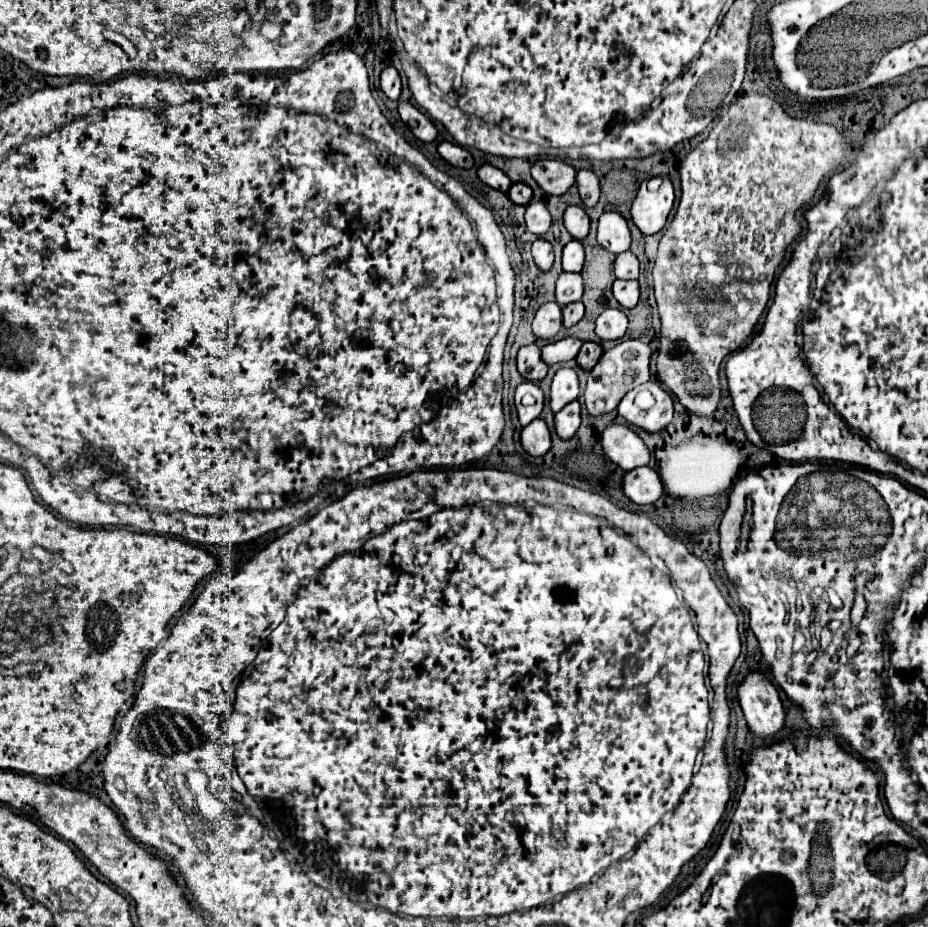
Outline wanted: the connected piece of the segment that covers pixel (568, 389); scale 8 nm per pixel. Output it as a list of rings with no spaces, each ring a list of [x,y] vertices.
[[[561,367],[551,383],[551,395],[549,395],[549,405],[551,411],[557,413],[559,409],[563,409],[567,403],[575,401],[579,395],[579,381],[573,369],[569,367]]]

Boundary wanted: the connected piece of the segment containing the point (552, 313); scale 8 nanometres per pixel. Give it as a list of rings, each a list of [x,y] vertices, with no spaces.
[[[545,303],[539,307],[533,319],[533,333],[539,339],[553,339],[563,327],[561,307],[557,303]]]

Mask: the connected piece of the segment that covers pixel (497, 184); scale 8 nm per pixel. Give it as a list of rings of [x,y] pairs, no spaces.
[[[481,165],[479,171],[477,171],[477,175],[479,175],[479,179],[485,185],[489,185],[489,187],[501,191],[501,193],[507,193],[509,187],[511,187],[511,179],[503,171],[499,171],[497,167],[493,167],[493,165]]]

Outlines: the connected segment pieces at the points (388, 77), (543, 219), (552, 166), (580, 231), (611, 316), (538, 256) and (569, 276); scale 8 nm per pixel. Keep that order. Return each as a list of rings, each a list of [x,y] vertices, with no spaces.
[[[395,67],[383,69],[383,73],[381,73],[381,91],[393,101],[399,99],[399,95],[401,95],[401,77],[399,77]]]
[[[529,203],[525,213],[525,223],[533,235],[541,237],[551,227],[551,215],[543,203]]]
[[[537,161],[531,175],[547,195],[563,195],[575,183],[575,169],[563,161]]]
[[[567,207],[563,213],[563,225],[577,241],[589,233],[589,217],[581,207]]]
[[[605,309],[597,317],[595,333],[601,341],[617,341],[625,337],[627,329],[627,315],[621,309]]]
[[[537,239],[531,247],[531,253],[533,253],[533,259],[537,263],[537,267],[541,271],[549,271],[551,265],[553,265],[553,247],[549,241],[545,239]]]
[[[561,273],[559,279],[557,279],[557,291],[555,291],[555,297],[557,297],[557,303],[561,307],[569,305],[569,303],[575,303],[579,301],[583,295],[583,279],[579,273]]]

